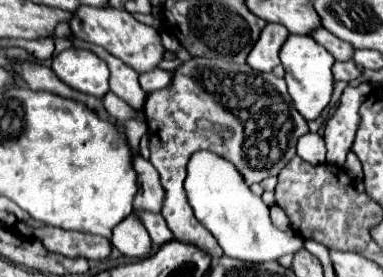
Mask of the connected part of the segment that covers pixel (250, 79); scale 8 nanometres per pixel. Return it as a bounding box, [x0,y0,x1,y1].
[143,58,309,260]

